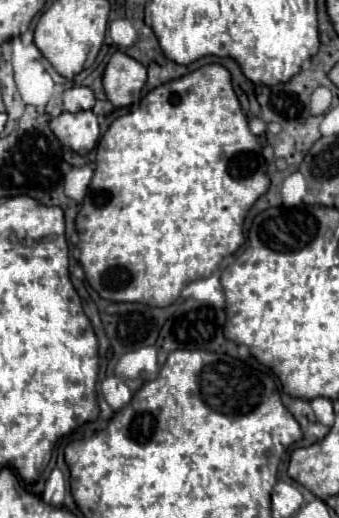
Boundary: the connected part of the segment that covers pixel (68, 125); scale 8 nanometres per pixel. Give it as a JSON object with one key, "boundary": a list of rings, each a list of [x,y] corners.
{"boundary":[[[92,110],[76,114],[62,112],[58,118],[50,120],[50,128],[64,146],[72,148],[78,154],[88,154],[100,136],[98,120]]]}

